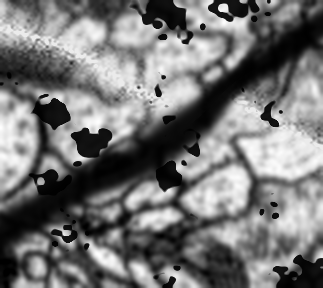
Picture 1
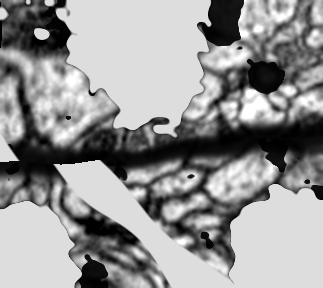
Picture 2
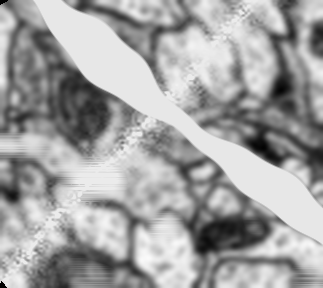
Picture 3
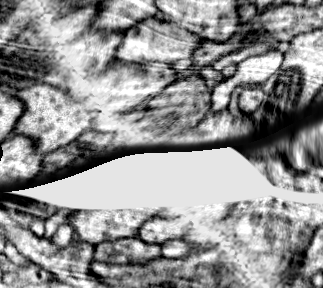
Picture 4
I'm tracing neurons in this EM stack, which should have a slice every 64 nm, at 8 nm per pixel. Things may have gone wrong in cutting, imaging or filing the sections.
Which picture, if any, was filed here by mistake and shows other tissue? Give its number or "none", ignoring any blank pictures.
none

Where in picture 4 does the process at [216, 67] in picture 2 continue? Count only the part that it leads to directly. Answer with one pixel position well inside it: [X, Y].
[159, 42]

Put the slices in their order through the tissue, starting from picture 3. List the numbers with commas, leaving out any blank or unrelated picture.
3, 4, 1, 2

